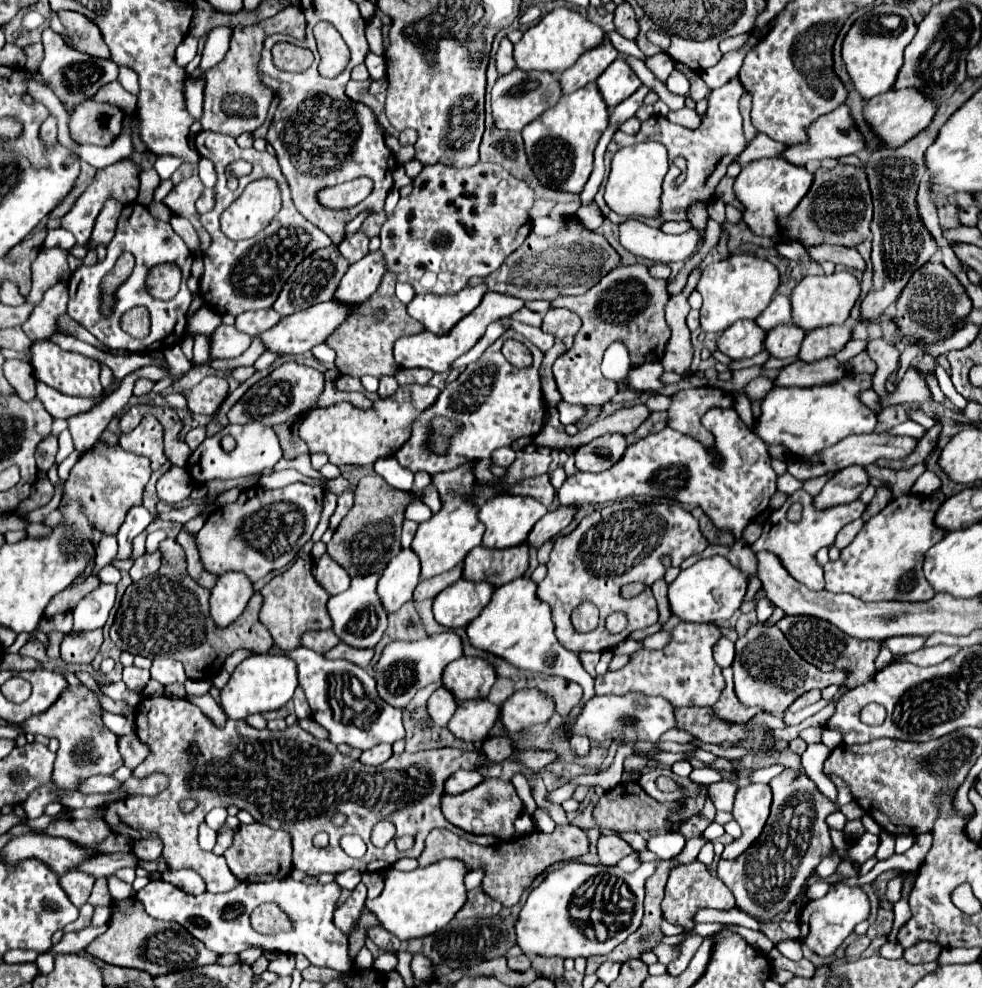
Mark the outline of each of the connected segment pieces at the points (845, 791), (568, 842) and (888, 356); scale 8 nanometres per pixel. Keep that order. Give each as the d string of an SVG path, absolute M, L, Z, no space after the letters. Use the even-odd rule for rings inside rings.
M831 774L828 775L828 778L836 785L838 789L837 805L839 807L853 801L853 796L851 794L850 788L839 776Z
M572 824L556 826L556 830L552 834L534 832L534 834L522 836L522 838L518 838L514 842L500 842L496 846L472 844L466 838L460 838L460 836L448 832L448 830L434 830L426 838L426 846L424 846L422 854L418 856L418 864L420 866L428 866L428 864L438 862L442 858L458 858L458 860L464 860L470 870L484 868L486 876L484 876L484 882L482 882L482 890L490 898L498 900L502 906L510 908L510 906L518 904L522 892L550 864L564 862L564 860L574 860L574 858L578 858L578 856L582 856L586 852L588 852L588 836L578 826L572 826Z
M878 338L878 340L872 340L870 344L868 344L868 354L870 354L870 358L876 362L876 372L874 372L874 376L872 376L872 388L880 394L880 396L884 396L886 394L886 390L884 390L884 384L886 384L886 380L890 378L890 374L898 368L898 356L900 356L900 352L898 352L898 348L896 346L892 346L892 344L888 344L886 340L882 340L882 338Z

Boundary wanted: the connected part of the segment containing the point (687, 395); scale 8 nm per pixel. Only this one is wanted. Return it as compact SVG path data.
M714 386L678 390L670 400L672 404L668 408L666 424L672 430L704 442L706 447L712 446L714 437L702 426L702 414L706 414L710 408L734 408L734 396Z

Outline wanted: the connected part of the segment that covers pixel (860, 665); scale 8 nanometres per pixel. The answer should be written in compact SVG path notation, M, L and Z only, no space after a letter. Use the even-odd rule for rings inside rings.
M784 616L778 622L778 628L784 632L784 636L790 640L792 648L810 664L814 664L822 672L830 670L846 670L848 678L843 683L849 690L862 685L874 676L874 660L876 652L880 648L874 640L856 640L848 634L842 634L836 626L830 626L830 622L822 622L820 618L806 618L806 616Z

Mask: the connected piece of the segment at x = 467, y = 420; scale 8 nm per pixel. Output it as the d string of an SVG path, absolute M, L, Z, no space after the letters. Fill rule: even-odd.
M508 330L492 346L488 346L486 352L476 362L468 364L466 370L458 376L458 380L454 380L452 384L448 384L444 388L444 392L438 396L438 400L432 408L422 412L420 420L416 420L412 425L410 440L396 454L398 462L402 466L410 468L412 472L424 470L428 474L454 470L462 464L472 464L472 472L476 476L478 486L490 486L492 484L502 492L532 496L538 502L542 502L544 506L548 506L554 498L554 488L548 480L548 474L542 474L542 476L530 478L530 480L522 480L514 486L506 486L506 482L502 478L498 478L490 472L492 452L496 448L508 446L516 438L522 438L522 436L536 436L544 426L542 418L546 416L546 402L542 398L542 388L540 388L540 374L538 374L540 362L542 362L542 352L524 336L516 334L514 330ZM508 338L516 338L524 344L528 344L530 352L536 358L536 364L532 364L530 368L522 368L522 370L514 368L500 352L504 340L508 340ZM430 416L446 416L446 418L454 418L456 422L462 424L462 430L458 430L458 434L454 434L454 438L450 438L444 454L434 454L428 448Z

